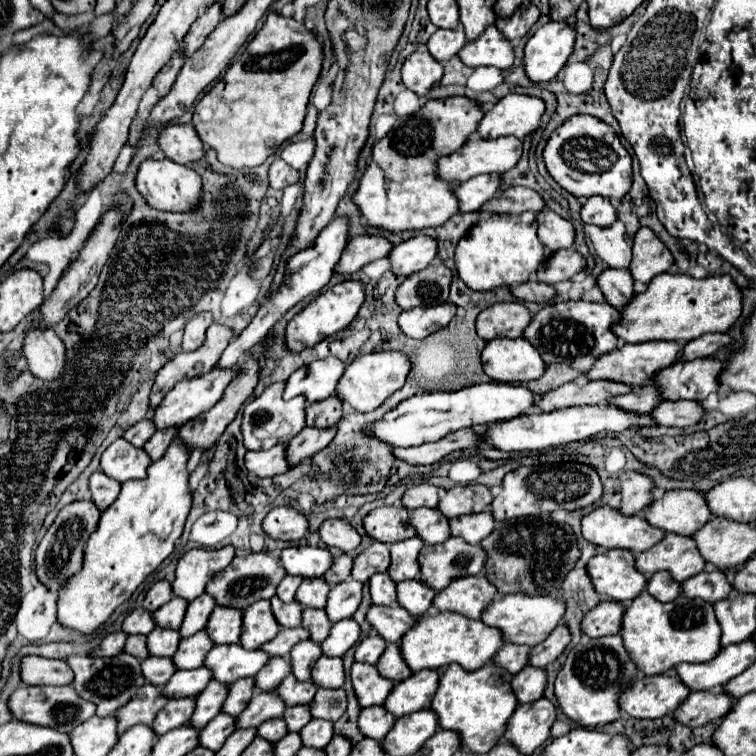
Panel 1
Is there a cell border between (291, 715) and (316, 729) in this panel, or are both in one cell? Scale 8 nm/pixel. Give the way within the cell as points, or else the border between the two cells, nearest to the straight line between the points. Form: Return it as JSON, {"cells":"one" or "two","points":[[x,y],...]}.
{"cells":"two","points":[[299,733],[300,730],[306,724],[308,724],[310,720],[313,719]]}

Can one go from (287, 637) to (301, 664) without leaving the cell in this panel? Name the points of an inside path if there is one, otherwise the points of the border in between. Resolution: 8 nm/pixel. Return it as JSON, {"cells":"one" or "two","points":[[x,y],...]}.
{"cells":"two","points":[[289,657],[292,648],[295,647],[296,644],[299,644],[300,642],[309,639]]}

